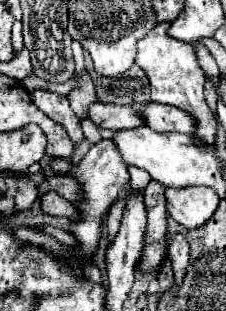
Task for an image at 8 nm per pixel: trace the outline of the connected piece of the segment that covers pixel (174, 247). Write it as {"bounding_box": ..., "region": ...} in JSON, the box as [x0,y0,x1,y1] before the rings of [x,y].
{"bounding_box":[168,233,188,285],"region":[[[174,233],[168,243],[168,257],[172,259],[174,267],[174,285],[180,285],[184,279],[184,271],[188,265],[188,241],[182,233]]]}

